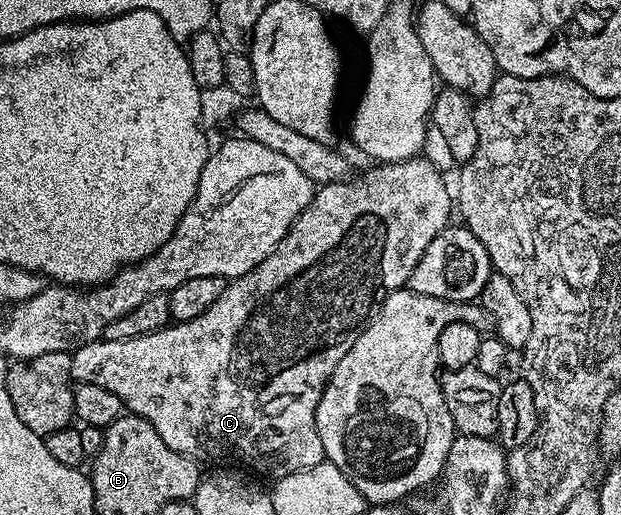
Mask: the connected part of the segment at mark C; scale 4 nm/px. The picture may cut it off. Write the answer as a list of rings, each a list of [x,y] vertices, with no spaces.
[[[424,156],[408,157],[405,161],[392,163],[377,163],[372,167],[374,169],[366,175],[365,181],[346,179],[320,186],[314,192],[311,203],[299,215],[299,219],[295,219],[287,235],[283,235],[279,247],[275,247],[275,251],[271,251],[271,255],[267,255],[267,259],[263,259],[263,263],[259,263],[251,271],[241,277],[232,278],[226,284],[223,295],[219,295],[219,299],[215,299],[215,303],[211,303],[211,307],[207,307],[203,315],[190,321],[170,323],[151,335],[139,335],[135,339],[102,339],[74,349],[71,354],[71,375],[74,382],[86,381],[95,383],[95,387],[107,387],[107,391],[115,391],[122,406],[137,417],[147,419],[147,423],[151,423],[151,427],[159,431],[159,439],[163,439],[163,443],[167,443],[171,451],[179,451],[179,455],[192,457],[198,463],[234,461],[237,465],[246,465],[265,477],[276,479],[291,475],[295,471],[310,469],[324,461],[323,439],[319,439],[315,415],[326,383],[331,379],[335,367],[339,367],[343,355],[351,351],[355,339],[363,335],[365,328],[381,312],[381,304],[396,289],[408,286],[409,276],[415,265],[419,263],[428,244],[450,224],[449,212],[454,212],[455,209],[450,186],[448,189],[441,178],[444,177],[442,170],[435,168]]]

